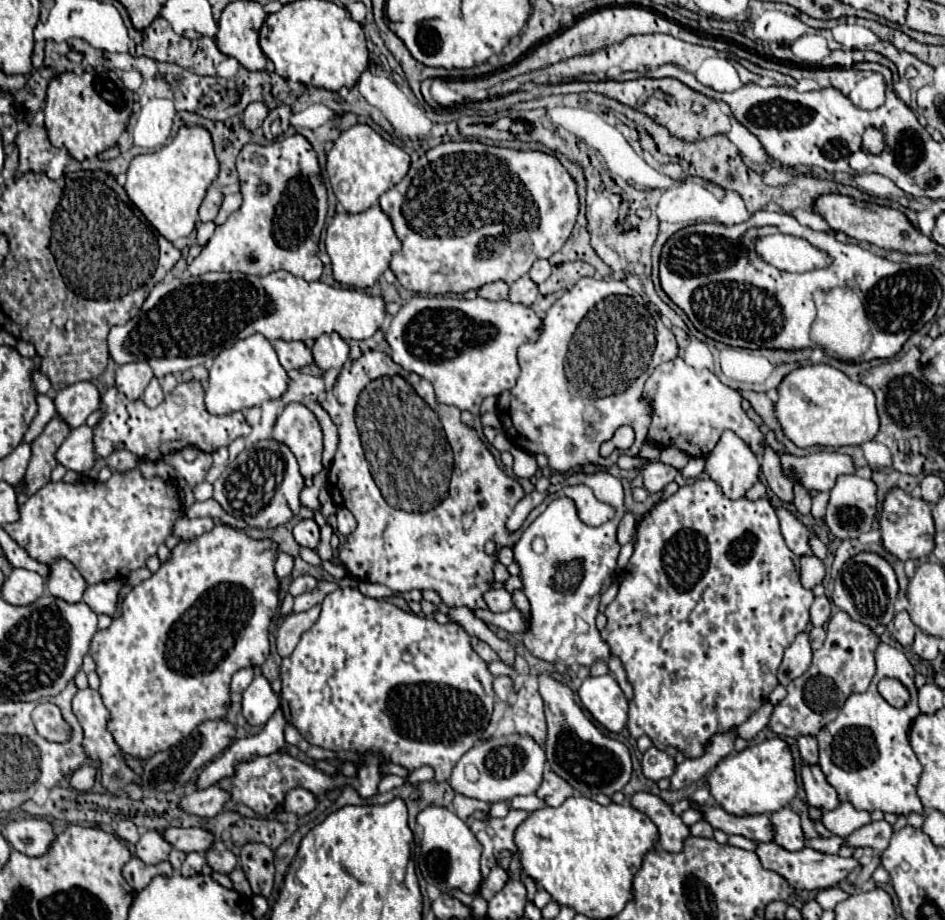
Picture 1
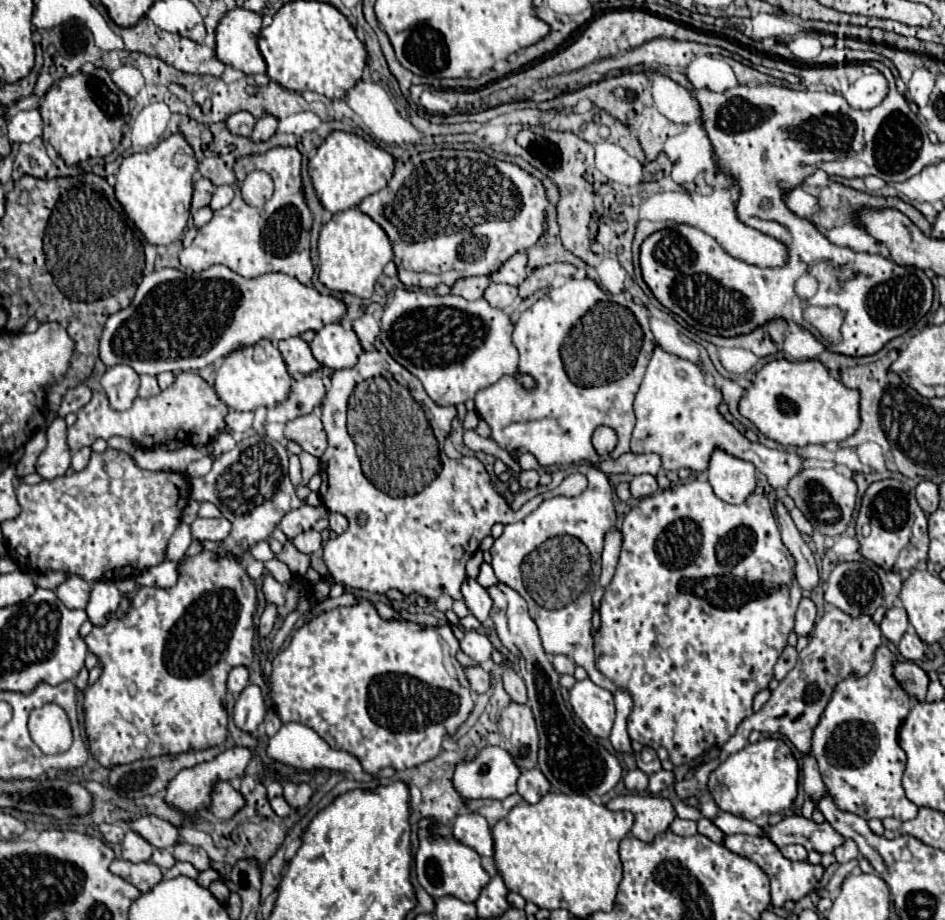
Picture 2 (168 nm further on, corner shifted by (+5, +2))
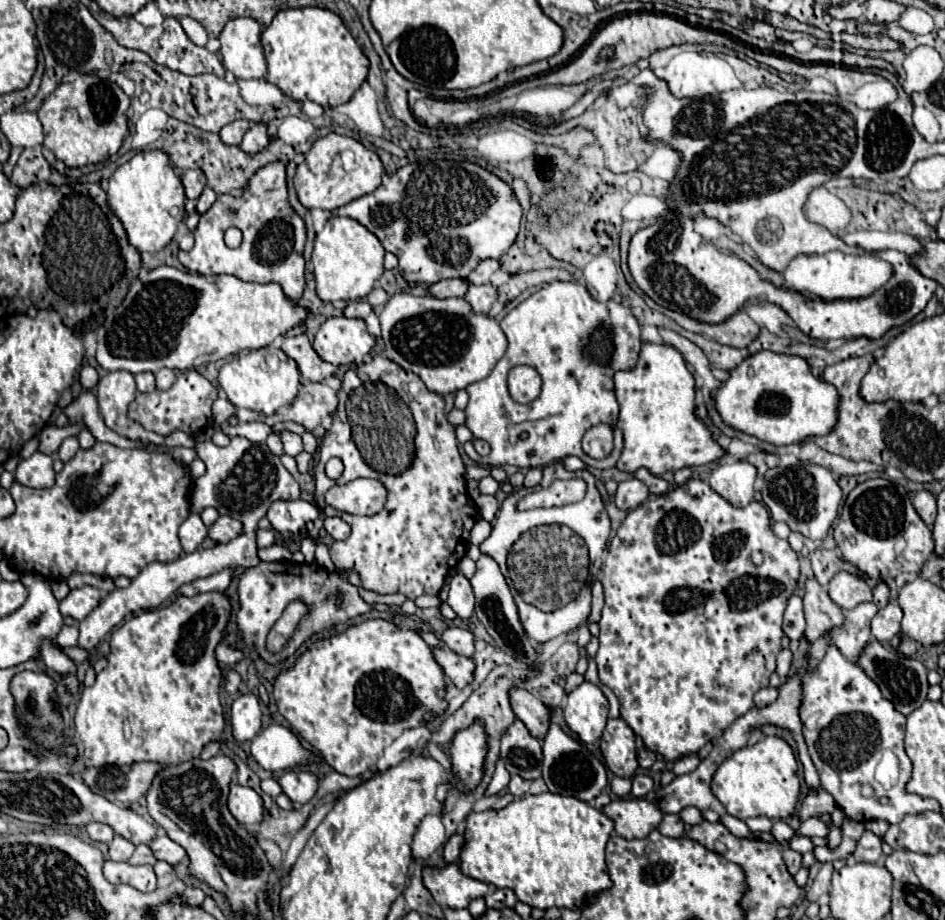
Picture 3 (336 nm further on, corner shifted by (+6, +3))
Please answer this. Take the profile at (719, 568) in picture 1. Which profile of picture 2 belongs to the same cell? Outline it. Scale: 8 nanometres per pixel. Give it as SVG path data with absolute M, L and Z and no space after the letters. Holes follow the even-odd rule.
M688 481L674 489L658 491L650 497L640 499L636 507L626 515L622 523L622 551L618 557L616 573L612 583L604 589L602 605L600 605L600 621L602 627L594 635L594 649L596 649L596 665L598 671L604 673L616 687L626 689L630 693L634 707L628 715L628 735L632 741L638 741L646 747L658 749L664 747L670 755L674 767L686 765L698 757L702 757L712 747L722 747L736 731L736 727L752 713L752 699L758 691L766 689L770 679L774 677L774 663L778 661L780 653L788 645L788 635L794 629L794 615L798 601L802 599L802 589L794 577L794 565L786 555L786 547L780 539L780 529L772 507L764 495L750 495L740 505L730 505L718 499L708 481Z

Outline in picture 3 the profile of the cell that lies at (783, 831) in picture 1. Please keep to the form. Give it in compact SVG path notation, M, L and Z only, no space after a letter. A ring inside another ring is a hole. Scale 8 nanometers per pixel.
M785 848L785 850L783 850L783 860L785 860L785 864L787 864L789 872L795 876L795 874L797 874L797 870L801 868L801 854L799 854L799 852L795 852L795 850Z

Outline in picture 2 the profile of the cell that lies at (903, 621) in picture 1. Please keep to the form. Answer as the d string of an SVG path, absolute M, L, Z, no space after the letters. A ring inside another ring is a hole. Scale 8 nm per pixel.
M890 607L884 615L884 619L880 621L880 629L882 629L882 635L892 641L894 645L898 645L898 641L902 639L902 635L906 633L908 629L908 617L906 617L906 611L902 607Z

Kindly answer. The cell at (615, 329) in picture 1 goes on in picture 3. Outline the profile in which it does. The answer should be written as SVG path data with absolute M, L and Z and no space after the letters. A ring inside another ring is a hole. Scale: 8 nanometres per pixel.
M577 280L551 282L549 286L531 294L517 308L513 308L499 324L501 324L501 330L505 332L505 336L509 340L507 352L487 378L469 384L469 388L467 388L469 404L465 408L467 428L473 432L475 438L489 442L491 452L489 452L489 456L479 456L477 450L473 448L473 442L467 442L463 446L467 456L471 460L475 460L477 464L483 464L483 466L485 464L487 466L511 464L511 466L519 466L519 468L547 466L547 464L559 462L567 456L577 456L587 466L601 468L601 470L613 468L621 456L621 450L623 450L623 432L621 430L615 428L615 448L613 448L611 456L605 460L595 460L591 456L583 456L581 438L591 426L601 424L601 422L615 424L619 418L619 404L615 398L613 376L621 370L633 370L637 360L639 360L641 346L643 346L641 326L639 326L637 318L633 316L631 308L625 308L623 304L619 304L615 300L609 300L609 302L595 300L589 294L589 290L585 288L585 284L581 284ZM517 364L533 366L543 380L543 388L541 388L539 398L535 398L529 404L513 402L509 388L507 388L507 372ZM521 432L529 434L527 440L519 438Z

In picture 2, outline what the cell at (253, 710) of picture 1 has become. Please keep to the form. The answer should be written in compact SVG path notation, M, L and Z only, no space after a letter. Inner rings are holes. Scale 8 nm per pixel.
M248 685L236 705L234 705L234 723L238 729L254 733L258 729L258 725L264 721L264 713L266 713L266 705L264 705L264 697L258 685Z

